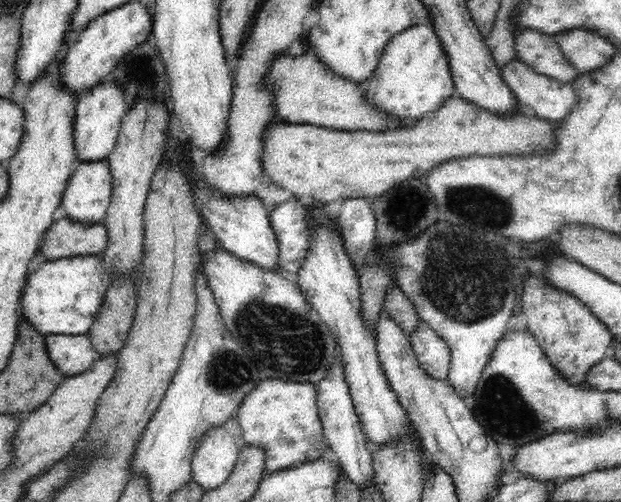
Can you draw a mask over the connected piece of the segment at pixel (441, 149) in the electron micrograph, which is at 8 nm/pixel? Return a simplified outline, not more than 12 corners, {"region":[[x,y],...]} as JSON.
{"region":[[453,95],[412,126],[275,121],[261,169],[303,204],[377,198],[474,154],[553,149],[556,122]]}

